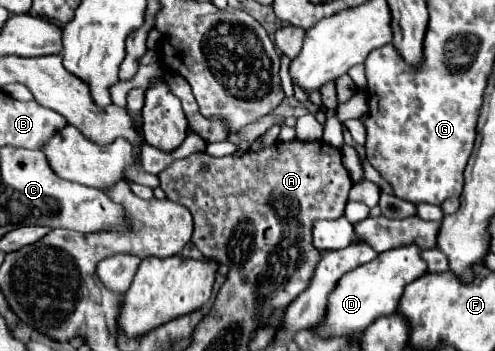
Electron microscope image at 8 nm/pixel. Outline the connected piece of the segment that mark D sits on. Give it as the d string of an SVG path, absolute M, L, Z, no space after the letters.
M407 245L377 255L373 261L341 277L335 291L329 295L329 309L319 329L323 329L323 333L339 333L339 335L367 329L375 319L395 313L403 289L425 273L427 273L427 263L423 261L421 249L417 245Z

